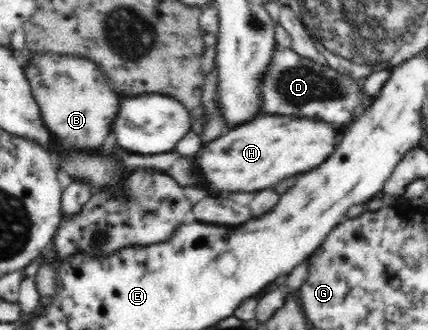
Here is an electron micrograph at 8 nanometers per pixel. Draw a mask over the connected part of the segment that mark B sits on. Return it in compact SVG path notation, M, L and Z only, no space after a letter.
M34 53L25 67L32 78L31 91L38 102L43 123L56 145L79 150L102 148L104 138L111 134L110 124L118 112L120 98L106 82L106 74L100 66L79 56Z

